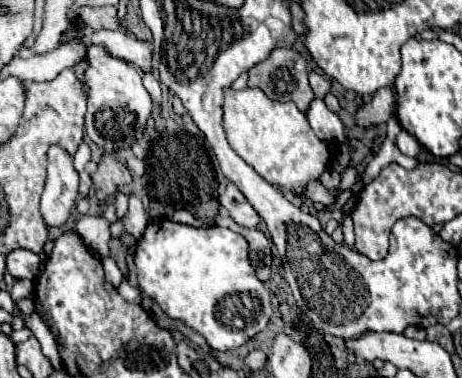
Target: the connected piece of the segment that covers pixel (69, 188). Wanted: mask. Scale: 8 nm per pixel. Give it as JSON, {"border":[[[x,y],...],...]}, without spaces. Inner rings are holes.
{"border":[[[49,148],[49,168],[47,184],[41,196],[41,218],[47,228],[63,226],[77,200],[79,174],[73,168],[73,160],[59,148]]]}

